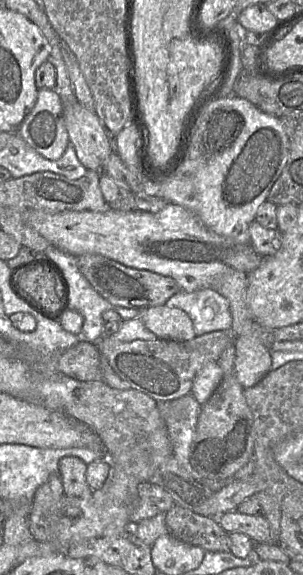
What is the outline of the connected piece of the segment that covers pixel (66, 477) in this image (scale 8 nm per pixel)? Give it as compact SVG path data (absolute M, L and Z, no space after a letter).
M64 457L59 461L58 474L63 484L63 493L68 497L83 500L92 498L93 490L86 481L87 464L76 457Z

